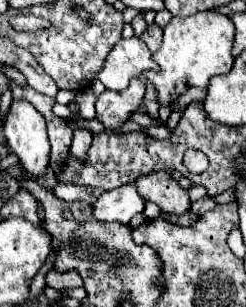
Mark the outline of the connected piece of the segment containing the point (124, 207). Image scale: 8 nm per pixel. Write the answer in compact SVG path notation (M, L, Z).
M134 184L120 186L116 190L104 192L92 206L92 216L100 222L120 222L128 224L132 216L144 210L144 198L136 192Z

